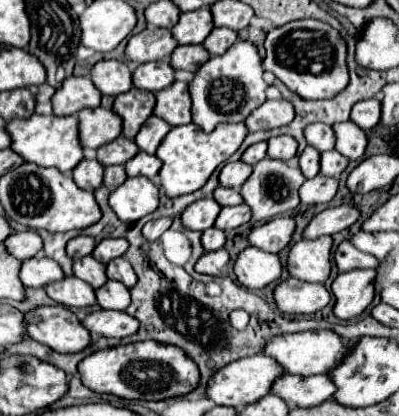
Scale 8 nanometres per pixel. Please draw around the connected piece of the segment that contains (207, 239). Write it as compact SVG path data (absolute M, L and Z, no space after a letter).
M212 227L212 229L202 231L202 247L204 247L204 251L218 251L218 249L222 249L224 241L226 241L226 235L220 229Z

